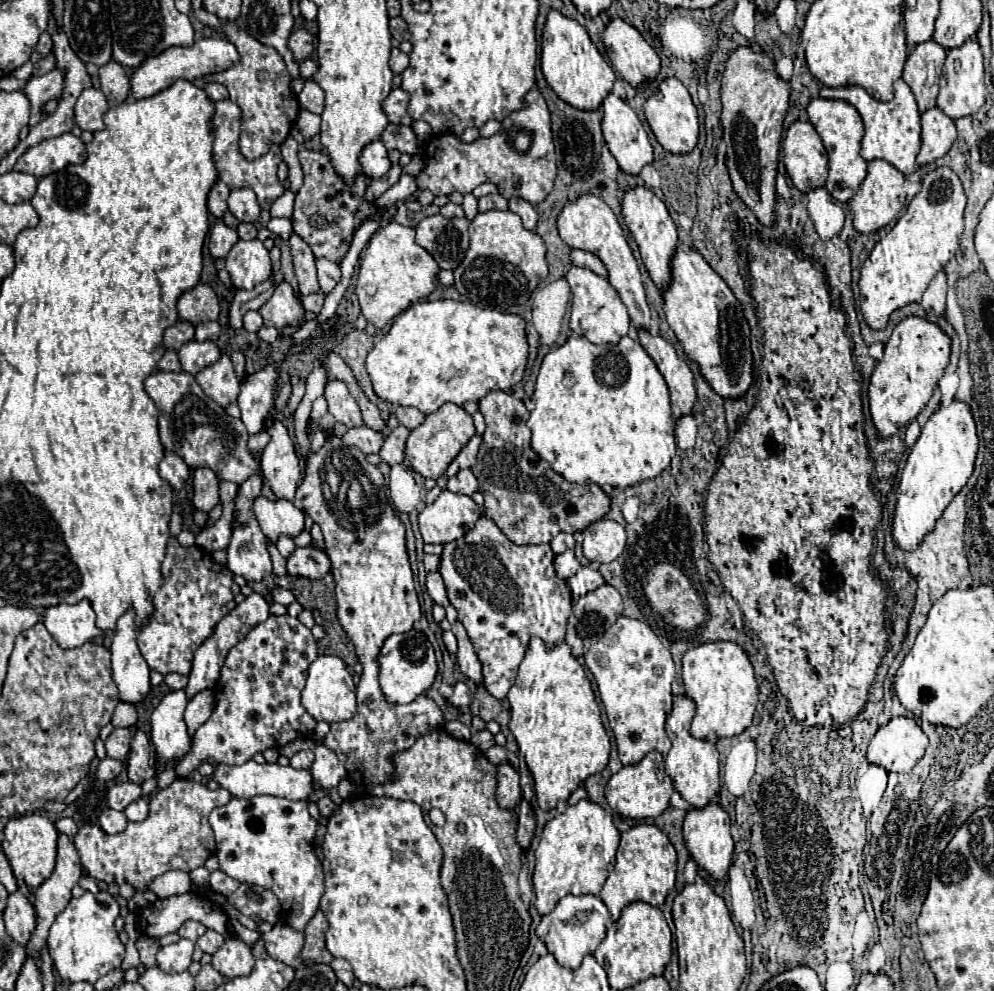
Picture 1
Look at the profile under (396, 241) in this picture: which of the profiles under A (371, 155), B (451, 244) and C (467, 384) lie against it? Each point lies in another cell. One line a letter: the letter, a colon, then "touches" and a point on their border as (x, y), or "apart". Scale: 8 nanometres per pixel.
A: apart
B: touches (425, 250)
C: touches (406, 308)

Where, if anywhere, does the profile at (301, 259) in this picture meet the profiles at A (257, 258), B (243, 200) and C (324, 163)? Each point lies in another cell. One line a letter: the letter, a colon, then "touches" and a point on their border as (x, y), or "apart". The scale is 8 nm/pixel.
A: apart
B: apart
C: touches (306, 242)

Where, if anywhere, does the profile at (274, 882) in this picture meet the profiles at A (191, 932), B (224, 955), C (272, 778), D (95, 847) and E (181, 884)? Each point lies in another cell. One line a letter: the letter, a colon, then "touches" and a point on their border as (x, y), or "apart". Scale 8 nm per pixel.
A: apart
B: apart
C: touches (271, 796)
D: touches (211, 825)
E: apart

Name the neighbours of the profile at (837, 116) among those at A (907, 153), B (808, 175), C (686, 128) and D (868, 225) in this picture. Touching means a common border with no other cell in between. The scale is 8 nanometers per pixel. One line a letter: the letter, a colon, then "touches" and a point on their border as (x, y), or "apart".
A: touches (859, 116)
B: touches (823, 146)
C: apart
D: touches (860, 184)

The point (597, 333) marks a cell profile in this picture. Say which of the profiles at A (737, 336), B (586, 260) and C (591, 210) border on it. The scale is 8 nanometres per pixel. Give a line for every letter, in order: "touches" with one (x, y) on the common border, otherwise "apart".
A: apart
B: touches (590, 269)
C: touches (621, 301)

